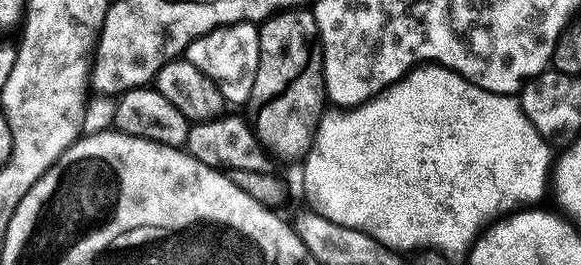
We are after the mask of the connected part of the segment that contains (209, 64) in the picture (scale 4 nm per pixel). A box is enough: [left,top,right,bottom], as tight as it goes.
[186,23,260,106]

